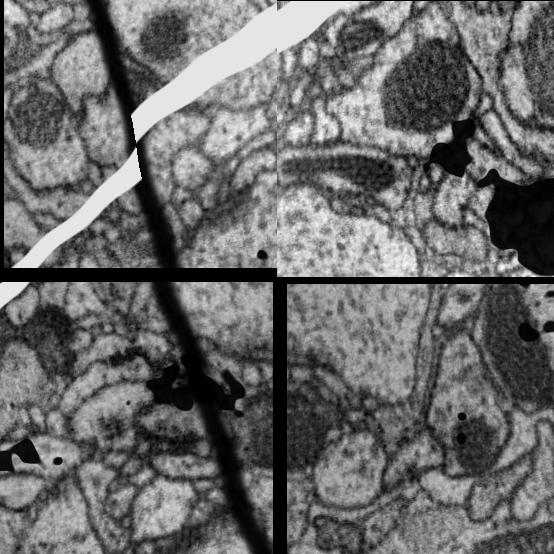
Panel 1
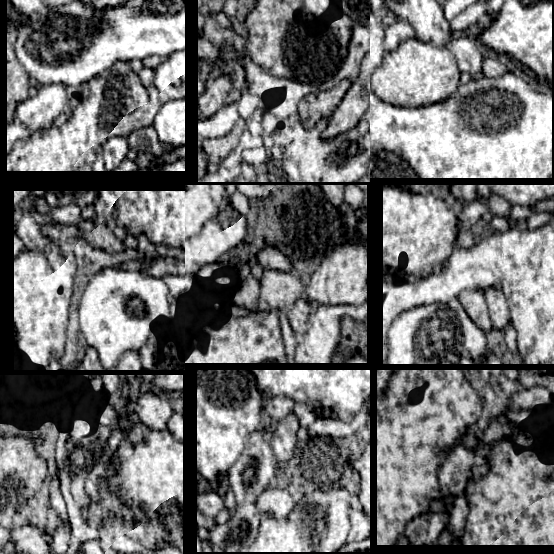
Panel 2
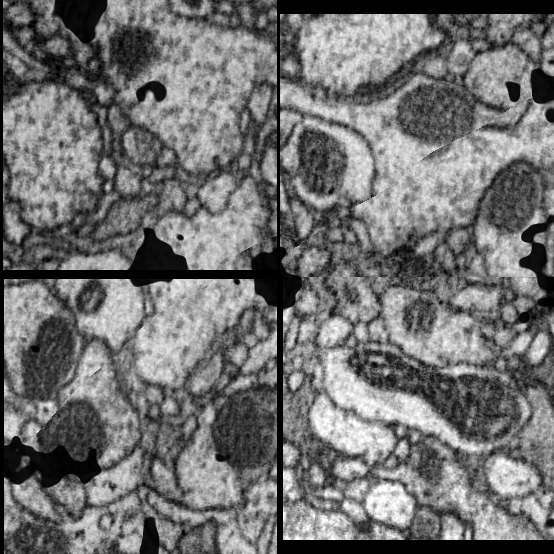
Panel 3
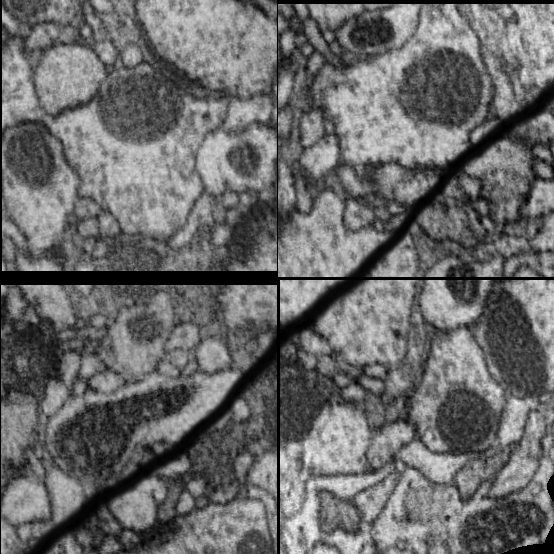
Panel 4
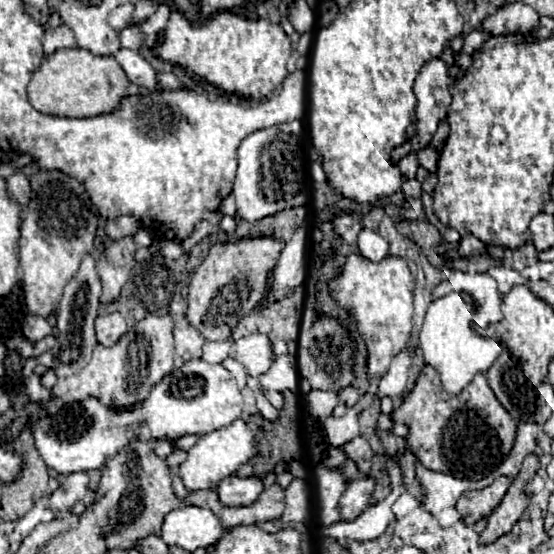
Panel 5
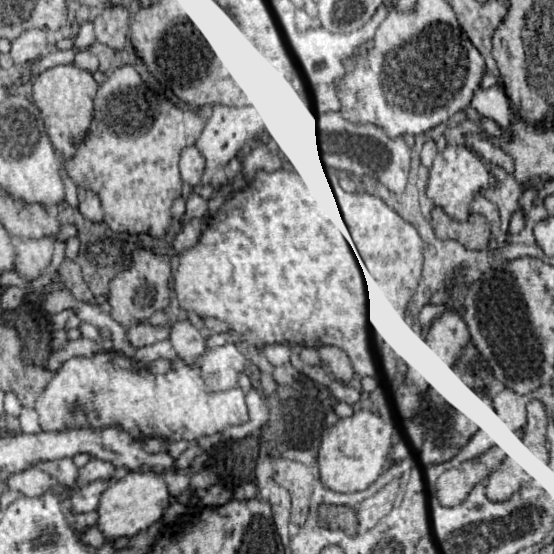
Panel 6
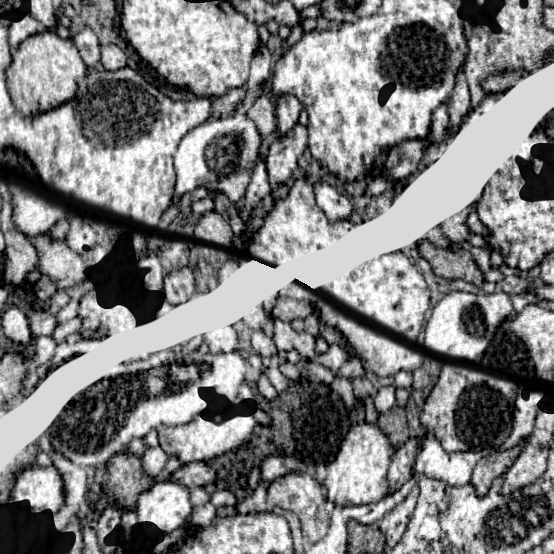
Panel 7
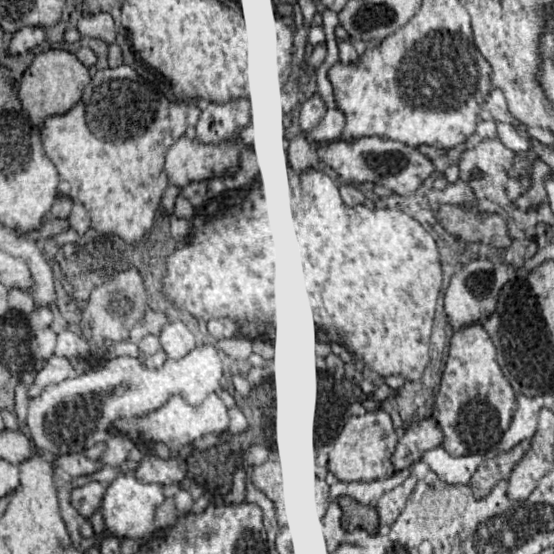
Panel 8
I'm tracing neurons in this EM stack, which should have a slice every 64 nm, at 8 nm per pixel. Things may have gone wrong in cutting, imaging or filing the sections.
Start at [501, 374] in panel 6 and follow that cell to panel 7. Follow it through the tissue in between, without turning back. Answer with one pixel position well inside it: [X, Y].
[526, 364]

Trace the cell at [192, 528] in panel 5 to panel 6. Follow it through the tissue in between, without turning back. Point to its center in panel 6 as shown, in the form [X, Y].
[131, 504]

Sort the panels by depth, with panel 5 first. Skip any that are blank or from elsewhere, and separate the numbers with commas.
5, 2, 3, 7, 4, 8, 1, 6

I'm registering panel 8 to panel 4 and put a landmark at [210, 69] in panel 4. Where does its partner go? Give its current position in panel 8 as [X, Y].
[193, 73]

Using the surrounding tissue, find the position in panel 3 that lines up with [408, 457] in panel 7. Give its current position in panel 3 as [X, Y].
[153, 465]

